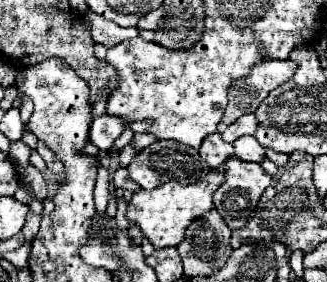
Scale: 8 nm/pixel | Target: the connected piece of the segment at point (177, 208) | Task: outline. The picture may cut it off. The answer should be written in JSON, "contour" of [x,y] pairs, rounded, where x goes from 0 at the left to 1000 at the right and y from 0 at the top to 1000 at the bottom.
{"contour":[[[657,599],[584,656],[554,656],[547,642],[517,642],[462,677],[431,670],[388,720],[388,777],[394,777],[394,791],[407,791],[431,812],[437,840],[456,848],[474,883],[535,876],[560,855],[572,791],[584,791],[584,777],[633,755],[651,734],[651,684],[682,656],[682,642],[688,642],[688,613]]]}

